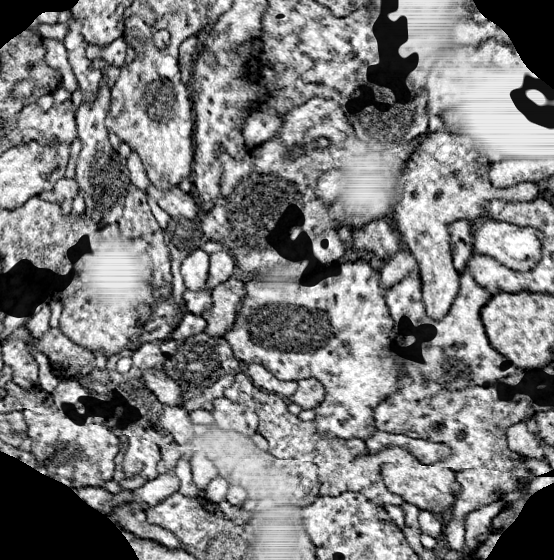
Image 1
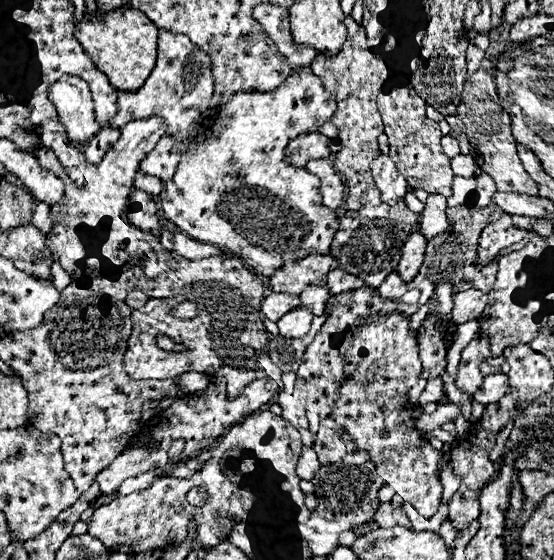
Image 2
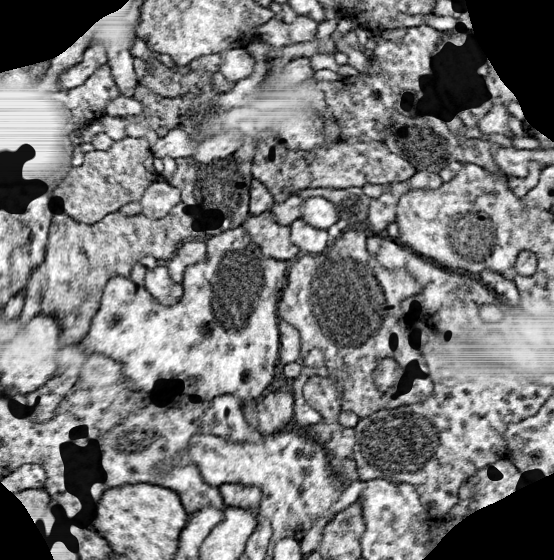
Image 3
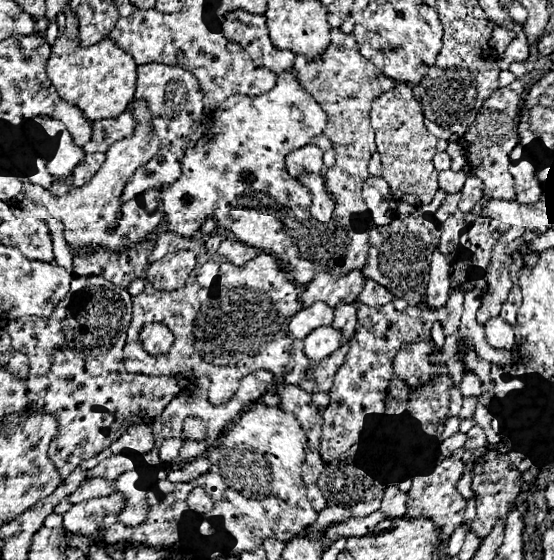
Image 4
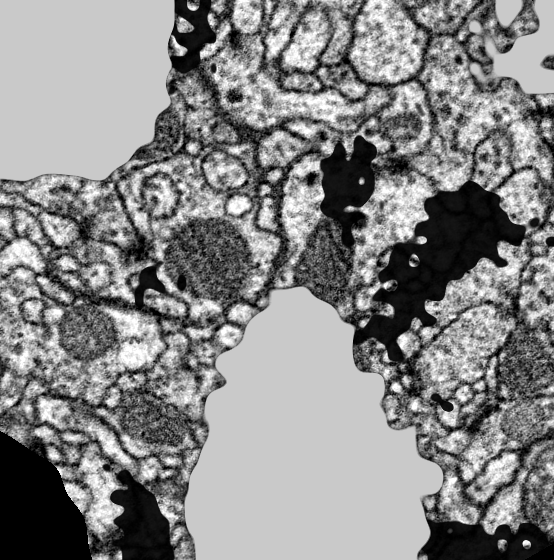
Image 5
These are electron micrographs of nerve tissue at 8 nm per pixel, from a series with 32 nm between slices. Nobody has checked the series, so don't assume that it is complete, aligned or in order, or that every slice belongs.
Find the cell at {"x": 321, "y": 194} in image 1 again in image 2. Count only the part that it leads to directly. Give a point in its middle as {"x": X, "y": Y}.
{"x": 188, "y": 310}

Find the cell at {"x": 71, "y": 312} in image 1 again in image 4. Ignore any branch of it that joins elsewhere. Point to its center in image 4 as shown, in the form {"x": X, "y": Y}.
{"x": 417, "y": 408}

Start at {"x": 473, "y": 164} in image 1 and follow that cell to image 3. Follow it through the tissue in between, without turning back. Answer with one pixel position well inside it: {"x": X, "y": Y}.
{"x": 297, "y": 489}

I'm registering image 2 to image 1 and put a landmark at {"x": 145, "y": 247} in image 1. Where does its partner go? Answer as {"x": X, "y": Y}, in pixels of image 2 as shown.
{"x": 318, "y": 377}

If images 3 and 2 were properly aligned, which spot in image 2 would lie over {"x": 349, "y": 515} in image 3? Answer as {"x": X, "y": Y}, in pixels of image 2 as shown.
{"x": 40, "y": 261}

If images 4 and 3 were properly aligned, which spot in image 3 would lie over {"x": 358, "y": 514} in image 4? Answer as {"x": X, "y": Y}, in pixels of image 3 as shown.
{"x": 444, "y": 127}

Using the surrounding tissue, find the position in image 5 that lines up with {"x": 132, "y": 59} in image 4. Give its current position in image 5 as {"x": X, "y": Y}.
{"x": 420, "y": 68}

